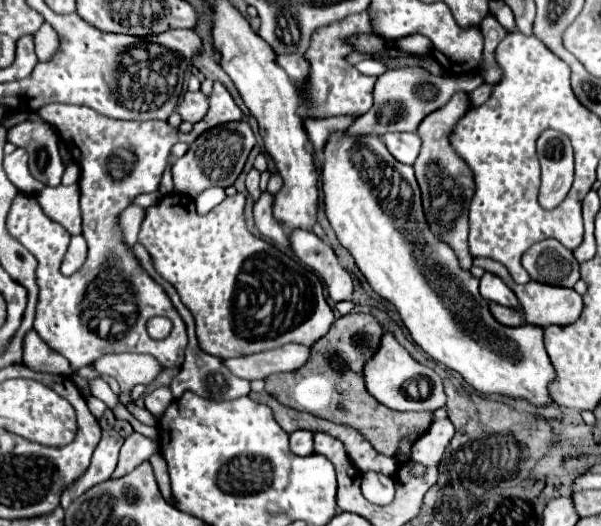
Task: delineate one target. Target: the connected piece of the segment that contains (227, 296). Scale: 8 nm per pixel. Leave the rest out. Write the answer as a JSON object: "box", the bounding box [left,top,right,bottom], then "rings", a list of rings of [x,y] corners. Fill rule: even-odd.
{"box":[139,193,335,359],"rings":[[[177,193],[165,195],[159,203],[155,203],[155,205],[151,205],[151,207],[145,209],[145,219],[143,219],[141,231],[139,231],[139,243],[147,249],[147,253],[149,253],[151,259],[155,261],[155,269],[163,275],[163,279],[167,279],[167,281],[177,289],[181,301],[183,301],[185,307],[191,311],[193,319],[195,319],[195,325],[197,325],[197,341],[199,341],[199,345],[203,347],[205,353],[215,355],[215,357],[219,357],[219,359],[229,359],[229,357],[241,357],[241,355],[253,355],[253,353],[277,349],[277,347],[283,347],[283,345],[287,345],[287,343],[301,343],[301,345],[305,345],[305,347],[311,347],[317,339],[321,339],[321,337],[329,331],[331,323],[335,321],[333,311],[331,311],[331,307],[329,307],[327,301],[325,301],[323,285],[321,285],[319,277],[317,277],[311,269],[299,265],[297,261],[293,261],[293,257],[289,257],[287,253],[283,253],[283,251],[277,249],[275,245],[271,245],[271,243],[267,245],[267,241],[253,237],[253,235],[247,231],[247,227],[245,227],[243,207],[245,207],[245,195],[243,195],[243,193],[237,193],[237,195],[233,195],[233,197],[225,197],[225,199],[223,199],[215,209],[211,209],[207,215],[199,215],[191,197],[177,195]],[[237,289],[245,291],[245,303],[243,303],[243,307],[241,307],[241,311],[239,311],[239,317],[243,317],[243,319],[233,321],[233,319],[237,319]]]}

